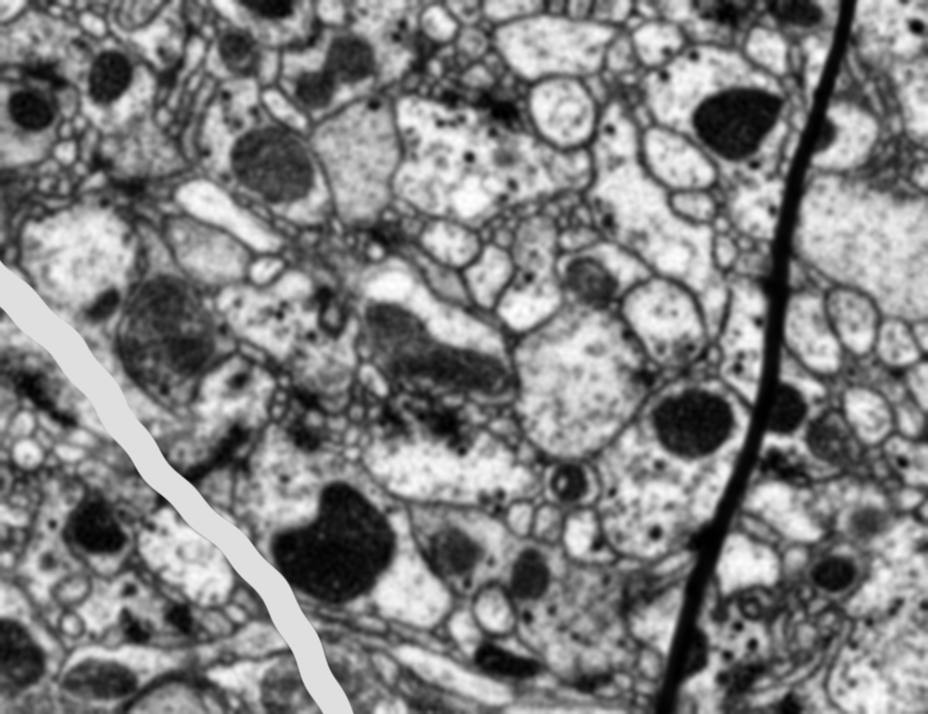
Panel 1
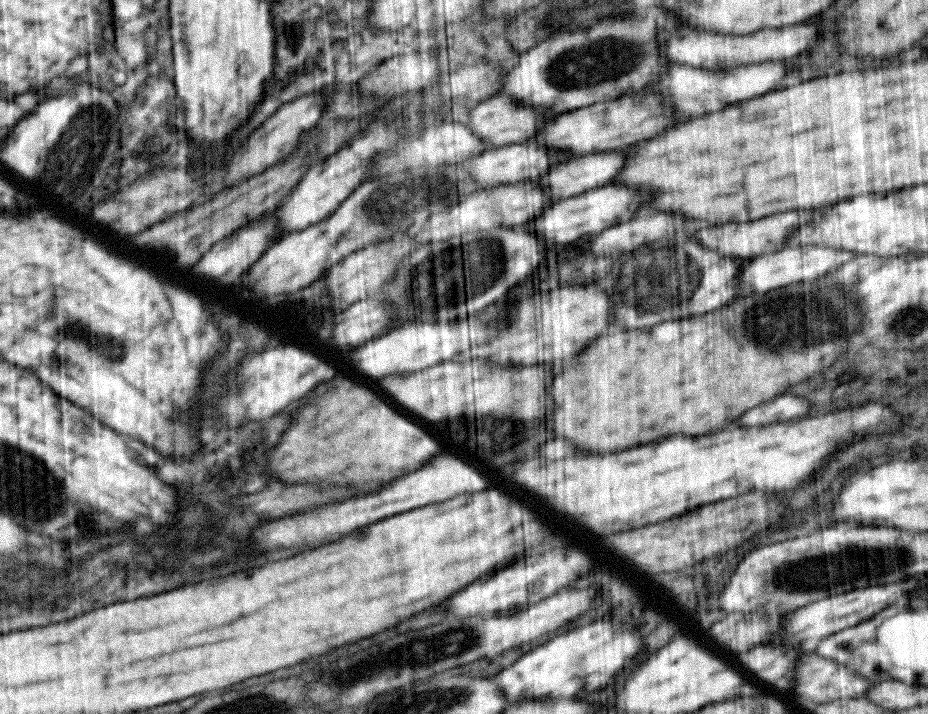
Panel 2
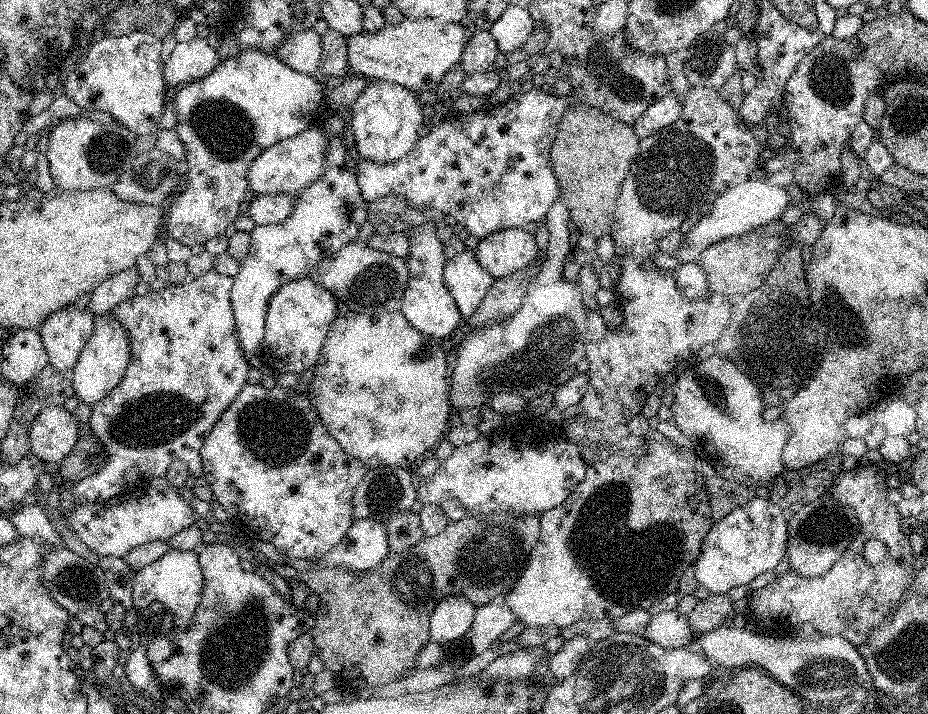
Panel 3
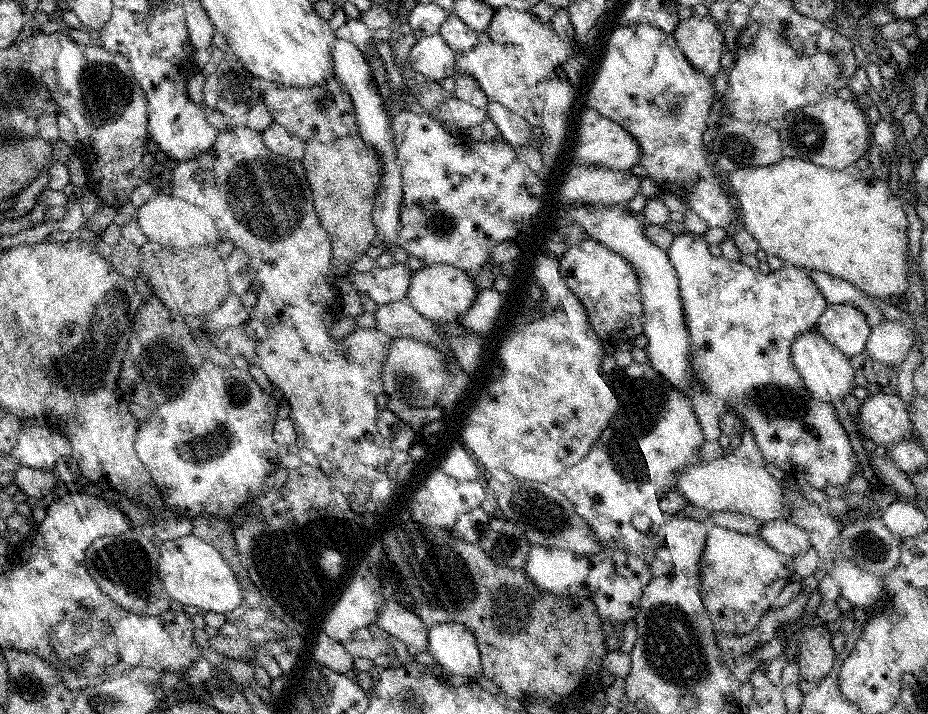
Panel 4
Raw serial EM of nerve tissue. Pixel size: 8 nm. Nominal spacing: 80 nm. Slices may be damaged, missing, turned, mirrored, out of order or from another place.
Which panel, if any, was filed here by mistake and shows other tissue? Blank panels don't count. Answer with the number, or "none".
2

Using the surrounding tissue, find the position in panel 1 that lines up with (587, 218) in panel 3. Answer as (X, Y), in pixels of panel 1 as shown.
(361, 210)

